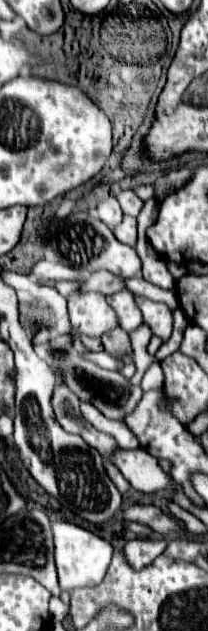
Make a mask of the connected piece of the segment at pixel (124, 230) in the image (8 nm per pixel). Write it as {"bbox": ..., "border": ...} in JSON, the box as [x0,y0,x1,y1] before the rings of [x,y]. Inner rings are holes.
{"bbox":[114,216,136,246],"border":[[[124,216],[122,224],[114,228],[114,236],[128,246],[136,246],[136,218]]]}

